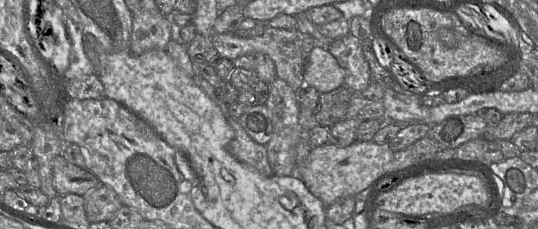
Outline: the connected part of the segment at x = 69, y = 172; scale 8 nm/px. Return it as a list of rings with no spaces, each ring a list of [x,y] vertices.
[[[62,155],[52,161],[52,181],[60,196],[70,193],[84,196],[100,184],[91,171],[73,165]]]

